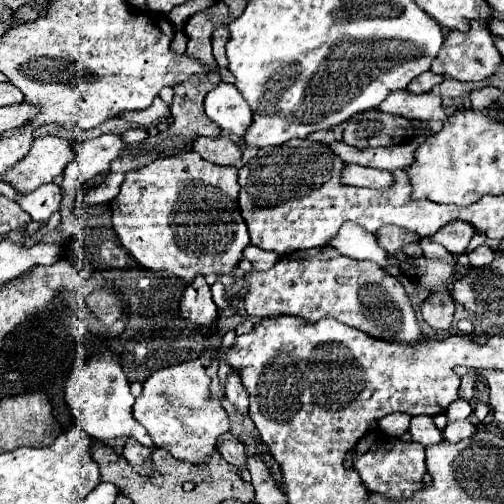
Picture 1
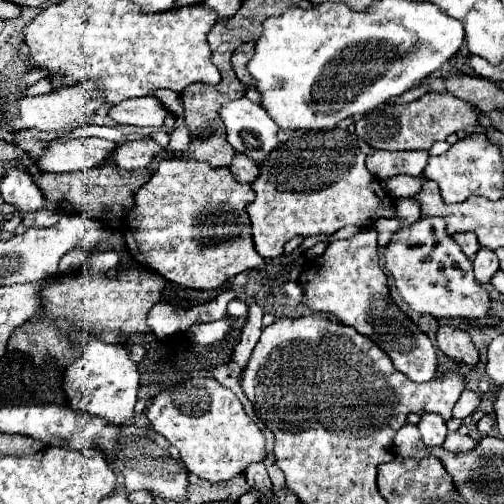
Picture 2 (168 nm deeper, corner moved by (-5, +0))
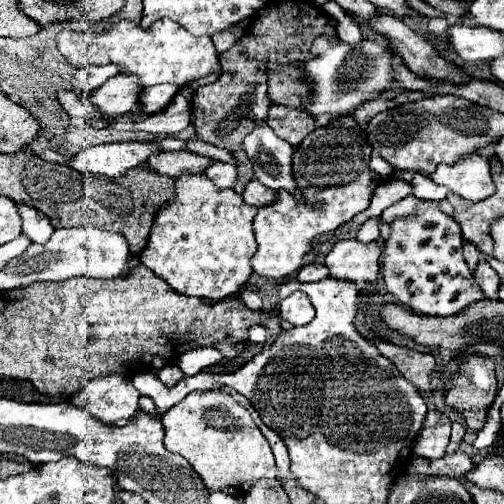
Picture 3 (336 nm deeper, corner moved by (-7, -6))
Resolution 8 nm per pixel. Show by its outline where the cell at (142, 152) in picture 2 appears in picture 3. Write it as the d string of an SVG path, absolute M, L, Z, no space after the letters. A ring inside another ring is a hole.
M167 151L163 155L155 155L155 159L151 159L151 163L147 163L149 169L157 171L159 175L167 175L167 177L199 175L209 165L213 165L211 157L197 155L191 151Z

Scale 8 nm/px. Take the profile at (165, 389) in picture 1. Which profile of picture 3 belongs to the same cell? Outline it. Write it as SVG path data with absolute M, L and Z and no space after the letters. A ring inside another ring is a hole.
M221 389L187 395L161 421L165 427L165 447L185 457L209 491L233 491L235 497L243 497L261 477L277 477L269 441L253 423L249 411Z

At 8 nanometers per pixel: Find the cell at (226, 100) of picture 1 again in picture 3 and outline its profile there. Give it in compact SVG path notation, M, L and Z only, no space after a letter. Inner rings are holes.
M257 123L255 129L243 141L243 145L247 157L253 161L255 177L265 187L269 187L275 193L287 191L299 203L307 201L293 177L293 167L291 167L291 155L295 151L293 145L279 139L275 131L271 131L271 127L265 123Z

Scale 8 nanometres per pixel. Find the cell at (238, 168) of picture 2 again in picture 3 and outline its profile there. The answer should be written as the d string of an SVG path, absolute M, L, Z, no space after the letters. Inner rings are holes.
M253 179L251 183L247 183L243 199L245 199L247 205L253 205L253 207L265 207L265 205L271 205L271 203L275 201L275 193L273 193L271 189L263 187L257 179Z

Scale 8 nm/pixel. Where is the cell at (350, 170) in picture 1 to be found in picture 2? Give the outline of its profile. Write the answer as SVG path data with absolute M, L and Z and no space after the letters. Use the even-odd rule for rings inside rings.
M395 175L389 179L381 179L383 191L387 191L391 197L413 197L421 189L421 177L411 175Z

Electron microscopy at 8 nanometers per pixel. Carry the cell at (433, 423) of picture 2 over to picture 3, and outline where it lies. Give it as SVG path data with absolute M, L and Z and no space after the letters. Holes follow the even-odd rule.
M441 423L435 427L425 427L417 435L413 443L413 455L423 459L439 459L445 455L445 447L449 445L451 423Z

